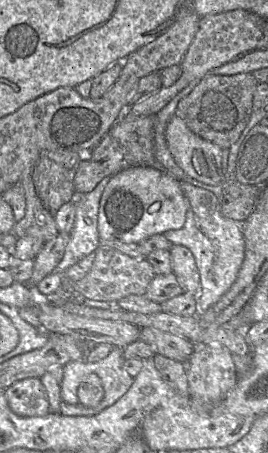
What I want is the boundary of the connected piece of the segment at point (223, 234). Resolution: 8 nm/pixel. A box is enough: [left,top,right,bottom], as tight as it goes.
[162,182,245,316]

